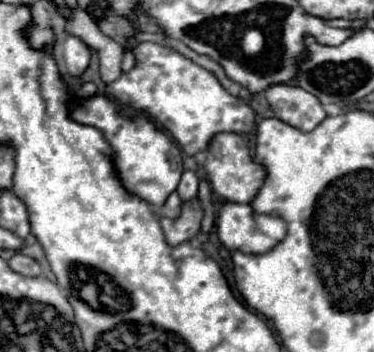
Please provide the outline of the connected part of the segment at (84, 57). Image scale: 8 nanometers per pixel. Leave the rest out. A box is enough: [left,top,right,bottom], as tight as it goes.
[63,36,91,78]

